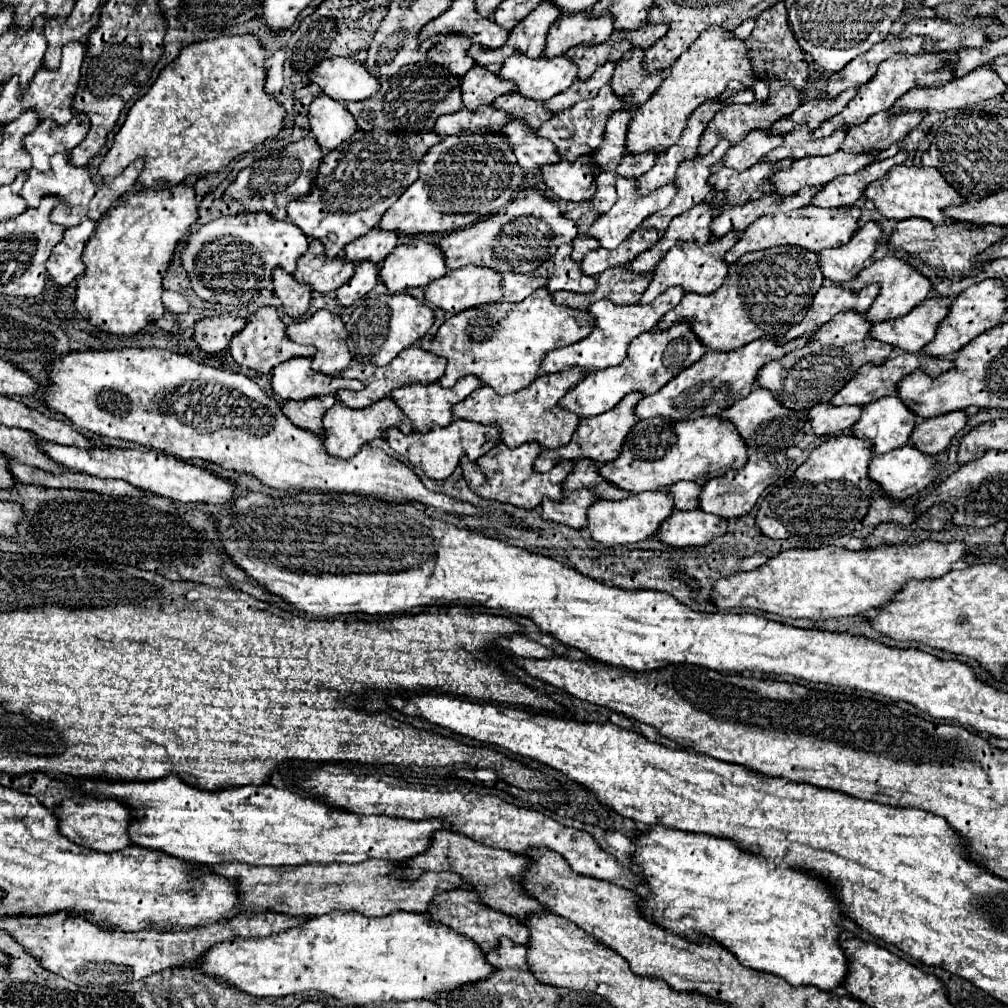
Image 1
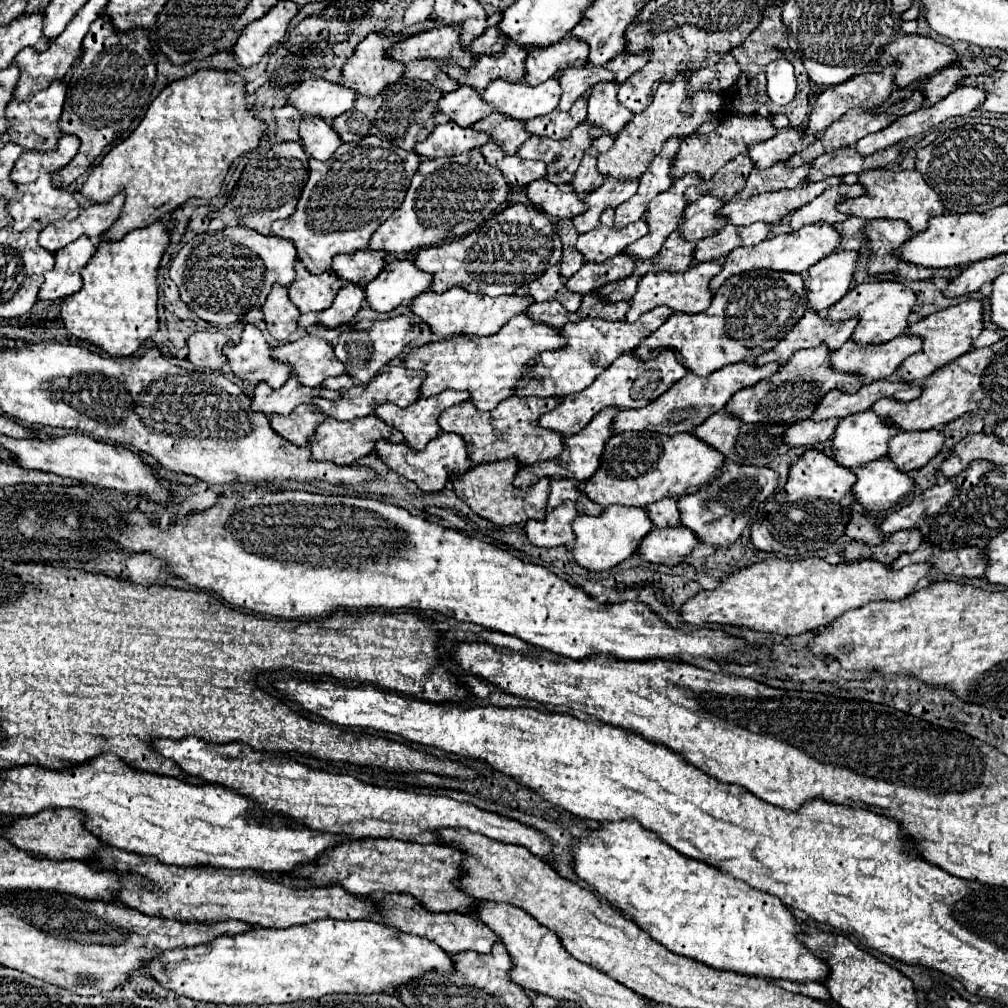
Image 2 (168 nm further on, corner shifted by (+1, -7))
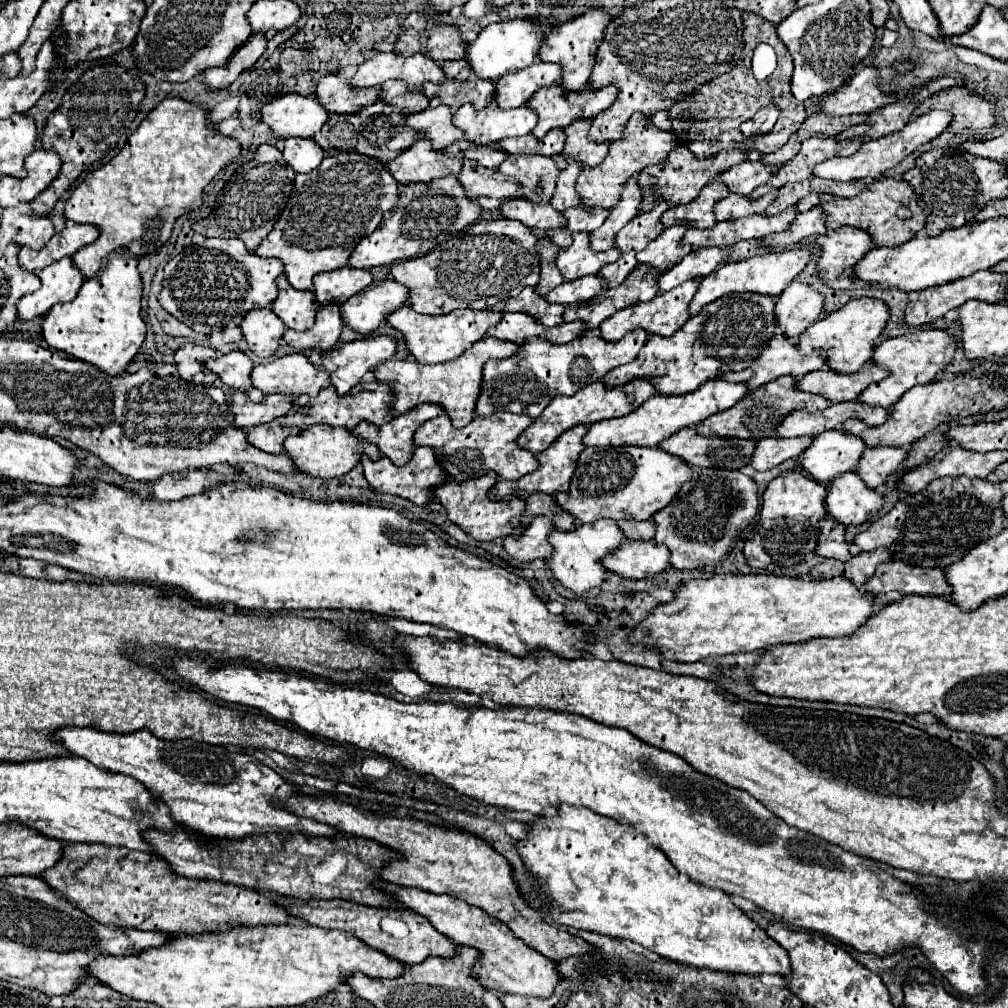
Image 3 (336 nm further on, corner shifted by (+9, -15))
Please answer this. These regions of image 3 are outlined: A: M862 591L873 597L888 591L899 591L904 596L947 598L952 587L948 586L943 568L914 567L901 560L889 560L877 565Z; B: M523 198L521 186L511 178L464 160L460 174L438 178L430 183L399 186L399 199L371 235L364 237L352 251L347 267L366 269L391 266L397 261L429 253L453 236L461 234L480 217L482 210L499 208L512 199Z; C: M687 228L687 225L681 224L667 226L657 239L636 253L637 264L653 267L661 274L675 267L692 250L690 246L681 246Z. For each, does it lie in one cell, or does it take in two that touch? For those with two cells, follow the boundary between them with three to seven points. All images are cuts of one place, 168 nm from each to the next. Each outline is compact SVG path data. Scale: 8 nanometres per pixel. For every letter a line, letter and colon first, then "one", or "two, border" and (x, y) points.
A: one
B: two, border (457, 176), (456, 180), (463, 188), (464, 195), (470, 201), (474, 201), (481, 210)
C: one

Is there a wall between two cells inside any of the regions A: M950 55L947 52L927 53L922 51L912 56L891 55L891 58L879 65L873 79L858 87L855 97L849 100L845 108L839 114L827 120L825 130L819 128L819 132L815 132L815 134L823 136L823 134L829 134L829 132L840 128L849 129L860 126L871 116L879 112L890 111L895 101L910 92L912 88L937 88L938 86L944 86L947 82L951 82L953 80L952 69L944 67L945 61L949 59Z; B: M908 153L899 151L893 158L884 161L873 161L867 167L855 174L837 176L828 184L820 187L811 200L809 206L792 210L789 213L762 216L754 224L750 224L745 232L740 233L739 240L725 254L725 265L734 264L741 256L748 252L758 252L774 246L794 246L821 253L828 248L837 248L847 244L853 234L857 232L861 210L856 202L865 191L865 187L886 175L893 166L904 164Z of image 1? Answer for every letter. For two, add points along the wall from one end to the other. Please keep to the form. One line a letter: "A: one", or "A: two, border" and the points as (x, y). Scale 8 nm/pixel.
A: one
B: two, border (811, 204), (820, 207), (855, 205)

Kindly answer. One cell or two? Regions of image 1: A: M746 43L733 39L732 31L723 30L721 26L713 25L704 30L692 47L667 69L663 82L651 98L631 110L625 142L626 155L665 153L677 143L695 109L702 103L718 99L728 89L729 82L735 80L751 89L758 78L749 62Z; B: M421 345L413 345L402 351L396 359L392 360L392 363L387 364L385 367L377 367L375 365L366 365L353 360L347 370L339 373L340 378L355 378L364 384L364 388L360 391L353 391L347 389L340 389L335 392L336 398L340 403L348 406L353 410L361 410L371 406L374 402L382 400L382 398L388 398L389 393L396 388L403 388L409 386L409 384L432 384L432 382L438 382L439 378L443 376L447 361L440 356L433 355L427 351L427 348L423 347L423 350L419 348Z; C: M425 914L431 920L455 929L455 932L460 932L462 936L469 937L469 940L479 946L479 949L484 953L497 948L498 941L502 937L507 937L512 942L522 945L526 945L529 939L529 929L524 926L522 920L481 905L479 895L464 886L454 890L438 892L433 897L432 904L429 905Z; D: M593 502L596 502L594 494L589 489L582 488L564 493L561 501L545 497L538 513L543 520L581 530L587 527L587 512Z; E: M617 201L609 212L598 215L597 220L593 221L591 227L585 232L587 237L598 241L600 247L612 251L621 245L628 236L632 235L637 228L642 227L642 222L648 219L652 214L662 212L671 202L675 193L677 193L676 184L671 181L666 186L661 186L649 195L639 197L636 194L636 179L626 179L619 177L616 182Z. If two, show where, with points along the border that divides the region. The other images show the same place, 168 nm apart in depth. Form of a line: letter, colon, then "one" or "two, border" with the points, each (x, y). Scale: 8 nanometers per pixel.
A: one
B: one
C: one
D: one
E: one

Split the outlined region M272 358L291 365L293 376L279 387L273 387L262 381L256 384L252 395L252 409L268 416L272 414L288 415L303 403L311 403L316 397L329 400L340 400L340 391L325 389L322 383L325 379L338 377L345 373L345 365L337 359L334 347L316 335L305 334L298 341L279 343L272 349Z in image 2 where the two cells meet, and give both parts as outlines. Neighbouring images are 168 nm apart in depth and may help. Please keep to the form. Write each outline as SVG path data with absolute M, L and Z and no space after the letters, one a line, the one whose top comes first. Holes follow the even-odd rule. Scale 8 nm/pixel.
M305 334L298 341L279 343L272 349L272 358L291 365L293 376L308 387L321 387L325 379L338 377L345 373L345 365L337 359L334 347L316 335Z
M296 376L288 379L279 387L273 387L262 381L256 384L252 395L252 409L268 416L272 414L288 415L303 403L311 403L316 397L340 400L340 391L321 387L308 387L300 383Z

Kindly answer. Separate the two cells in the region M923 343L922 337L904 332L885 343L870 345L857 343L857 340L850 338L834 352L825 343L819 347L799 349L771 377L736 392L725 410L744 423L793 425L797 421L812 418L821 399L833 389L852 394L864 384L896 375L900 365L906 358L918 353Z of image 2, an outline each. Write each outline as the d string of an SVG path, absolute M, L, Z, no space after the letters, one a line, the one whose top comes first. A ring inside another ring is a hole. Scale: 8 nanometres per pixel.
M906 332L897 335L897 337L890 341L885 341L885 343L870 345L857 343L857 340L850 338L843 343L840 349L832 352L831 365L838 372L860 374L865 384L881 378L889 379L890 376L896 375L897 369L900 368L900 365L904 363L906 358L914 355L914 353L918 353L922 349L923 343L922 337Z
M825 343L819 347L799 349L778 371L751 387L736 392L725 410L742 419L744 423L769 423L793 425L797 421L812 418L821 399L833 389L845 393L856 393L864 386L860 374L838 372L831 365L832 350Z

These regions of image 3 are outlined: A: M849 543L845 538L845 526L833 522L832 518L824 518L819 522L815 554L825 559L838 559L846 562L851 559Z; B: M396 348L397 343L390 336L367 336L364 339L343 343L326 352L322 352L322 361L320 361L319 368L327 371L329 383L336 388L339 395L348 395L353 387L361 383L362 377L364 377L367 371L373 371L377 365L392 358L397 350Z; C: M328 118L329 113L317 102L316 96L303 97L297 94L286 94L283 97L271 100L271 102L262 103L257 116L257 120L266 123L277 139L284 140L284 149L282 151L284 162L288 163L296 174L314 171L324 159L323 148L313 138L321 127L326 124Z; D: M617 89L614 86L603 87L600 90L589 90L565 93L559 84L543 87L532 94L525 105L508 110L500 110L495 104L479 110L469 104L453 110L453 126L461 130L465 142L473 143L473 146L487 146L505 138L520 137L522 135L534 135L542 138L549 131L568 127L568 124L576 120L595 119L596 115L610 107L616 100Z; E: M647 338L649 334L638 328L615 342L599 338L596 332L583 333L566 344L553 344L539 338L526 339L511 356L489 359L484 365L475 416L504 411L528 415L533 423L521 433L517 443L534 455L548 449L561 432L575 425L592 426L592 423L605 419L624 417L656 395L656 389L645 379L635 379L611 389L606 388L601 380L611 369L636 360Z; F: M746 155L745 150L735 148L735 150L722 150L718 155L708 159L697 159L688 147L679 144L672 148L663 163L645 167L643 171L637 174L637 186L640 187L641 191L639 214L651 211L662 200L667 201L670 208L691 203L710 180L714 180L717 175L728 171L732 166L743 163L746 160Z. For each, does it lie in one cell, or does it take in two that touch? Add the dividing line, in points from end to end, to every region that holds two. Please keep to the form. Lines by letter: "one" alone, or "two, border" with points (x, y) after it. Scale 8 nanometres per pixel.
A: one
B: one
C: two, border (312, 139), (289, 137), (284, 140)
D: two, border (524, 106), (536, 114), (535, 125), (531, 132)
E: two, border (600, 382), (596, 381), (585, 384), (569, 396), (558, 394), (533, 420)
F: one

